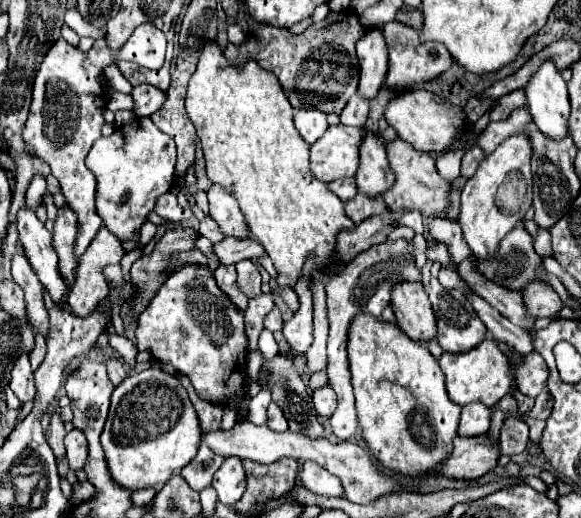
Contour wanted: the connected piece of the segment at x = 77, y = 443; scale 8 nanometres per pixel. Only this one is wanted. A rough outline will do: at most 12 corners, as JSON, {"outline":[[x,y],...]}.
{"outline":[[72,429],[64,437],[66,459],[72,471],[86,465],[84,431]]}

